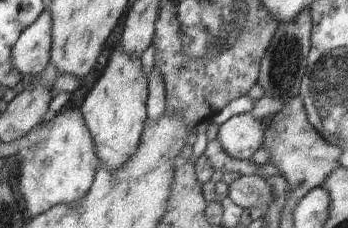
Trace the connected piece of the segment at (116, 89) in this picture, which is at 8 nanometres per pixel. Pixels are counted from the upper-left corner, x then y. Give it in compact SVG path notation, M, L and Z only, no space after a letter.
M121 45L113 49L105 69L82 103L81 115L91 133L95 153L111 173L121 169L135 153L143 133L148 97L148 76L143 73L140 57L127 55Z

